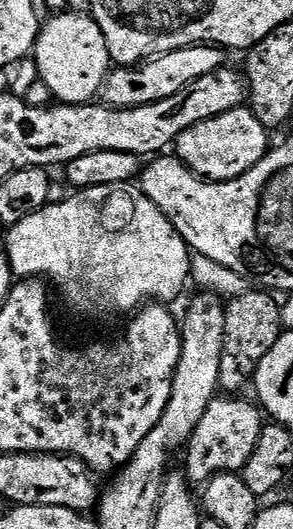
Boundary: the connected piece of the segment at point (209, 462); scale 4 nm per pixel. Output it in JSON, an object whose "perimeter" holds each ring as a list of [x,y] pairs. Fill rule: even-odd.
{"perimeter":[[[228,394],[217,395],[206,406],[206,414],[202,414],[198,426],[194,426],[194,434],[189,438],[183,453],[183,471],[189,485],[203,486],[221,472],[243,473],[258,440],[262,427],[262,412],[251,399],[236,399],[240,398],[233,398]]]}

